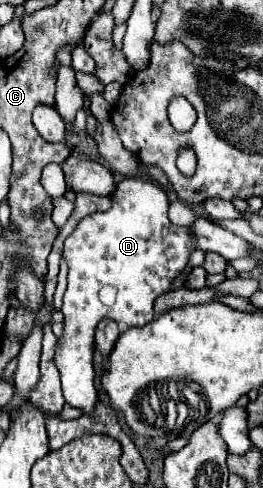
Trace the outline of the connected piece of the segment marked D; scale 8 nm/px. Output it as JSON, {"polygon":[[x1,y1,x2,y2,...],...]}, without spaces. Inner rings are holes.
{"polygon":[[124,178,116,192,120,192,120,200,112,200,108,212,84,216,76,230,66,238,62,258,68,266,68,286,62,296,62,314,64,314,64,332,60,340,56,340,54,364,62,376,64,398,70,406,82,408,84,414,94,410,98,402,98,392,94,386,94,332,100,320,110,318,114,322,124,322,128,328,142,328,152,320,154,300,162,296,170,282,186,268,190,254,194,252,194,238,190,228,180,228,170,224,168,220,168,198,166,192,150,180,142,178]]}

